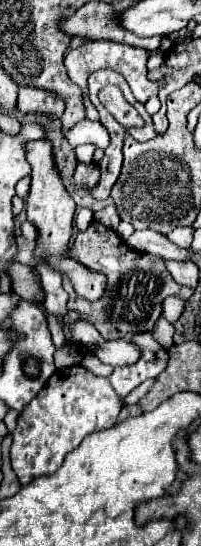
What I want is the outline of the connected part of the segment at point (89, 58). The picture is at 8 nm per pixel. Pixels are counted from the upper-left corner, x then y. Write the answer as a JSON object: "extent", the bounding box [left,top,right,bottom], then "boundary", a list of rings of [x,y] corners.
{"extent":[66,41,158,121],"boundary":[[[92,41],[92,43],[84,43],[80,45],[78,49],[70,49],[68,53],[68,59],[66,59],[66,65],[70,67],[70,79],[80,85],[82,93],[84,93],[84,105],[86,105],[86,119],[90,121],[98,121],[98,111],[96,107],[90,103],[88,99],[88,83],[86,79],[90,77],[90,73],[98,71],[98,69],[112,69],[112,71],[118,71],[126,81],[128,85],[140,103],[146,103],[152,95],[158,93],[158,83],[152,83],[148,81],[146,77],[146,63],[148,63],[148,57],[150,57],[150,51],[144,51],[140,47],[128,47],[128,45],[122,45],[122,43],[112,43],[112,41]]]}

